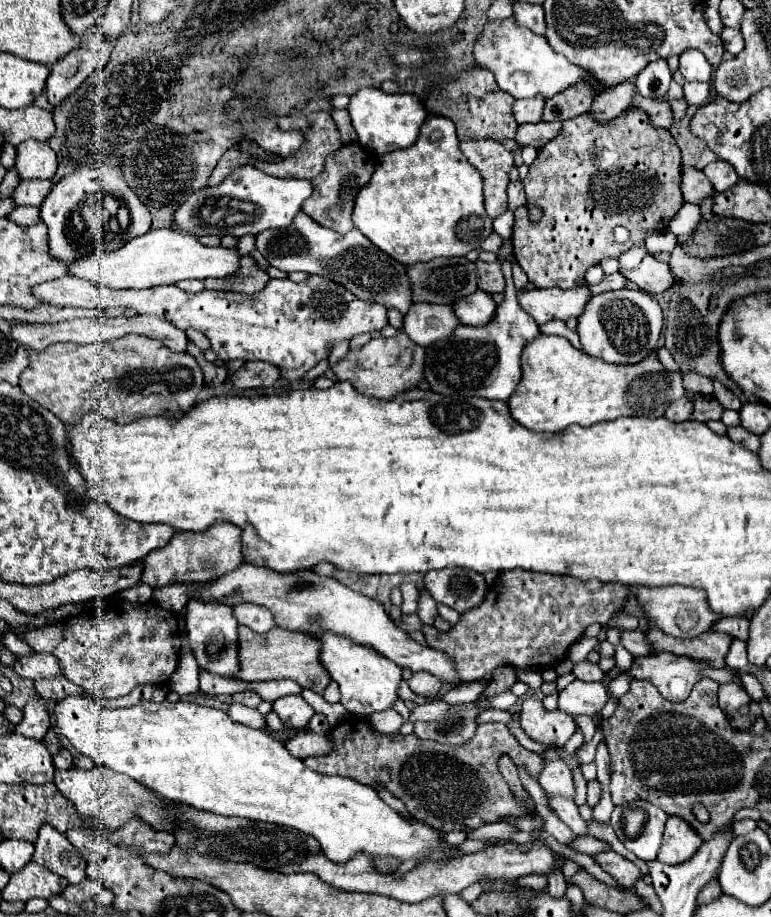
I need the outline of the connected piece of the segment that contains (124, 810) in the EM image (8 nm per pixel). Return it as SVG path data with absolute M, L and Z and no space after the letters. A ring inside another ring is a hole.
M97 765L93 769L79 769L79 767L71 767L67 771L55 771L55 779L53 783L57 785L57 789L61 791L63 797L67 797L75 809L81 811L83 817L95 821L97 825L103 825L107 829L117 829L121 827L129 817L139 815L143 821L147 821L153 829L159 831L167 831L171 827L171 821L175 819L173 811L163 811L163 801L159 797L153 795L151 789L143 787L141 783L119 775L115 771L111 771L109 767Z

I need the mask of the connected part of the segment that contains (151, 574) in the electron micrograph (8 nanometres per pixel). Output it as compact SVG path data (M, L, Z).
M215 523L203 533L177 531L173 539L159 551L151 551L143 561L141 581L151 587L165 587L169 583L191 583L191 581L213 581L229 571L235 571L243 563L239 547L239 527L231 523Z

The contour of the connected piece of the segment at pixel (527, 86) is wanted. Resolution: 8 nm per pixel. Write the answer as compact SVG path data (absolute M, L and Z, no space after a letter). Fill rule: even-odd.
M511 17L505 21L491 21L483 27L481 35L475 41L473 57L475 63L493 71L499 89L513 95L515 99L535 97L535 95L543 95L545 99L551 99L555 93L567 89L569 85L575 85L579 79L585 81L593 79L591 71L569 63L563 55L555 53L549 47L545 37L539 37L525 27L517 27Z

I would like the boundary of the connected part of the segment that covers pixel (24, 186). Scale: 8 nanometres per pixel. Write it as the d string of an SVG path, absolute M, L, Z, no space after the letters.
M21 181L13 193L15 205L33 205L41 207L43 199L49 195L53 183L51 181Z

